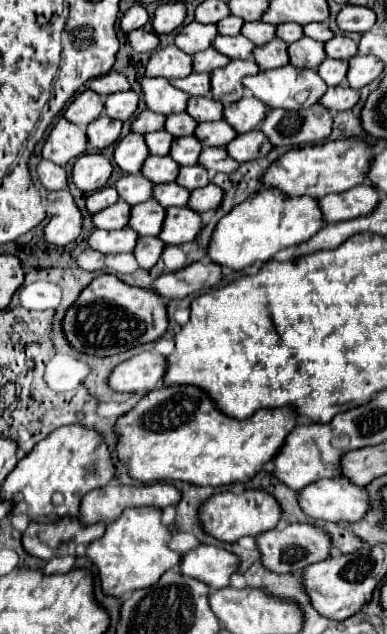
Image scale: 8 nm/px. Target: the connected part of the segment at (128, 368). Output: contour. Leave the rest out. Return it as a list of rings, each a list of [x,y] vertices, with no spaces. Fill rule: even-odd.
[[[150,352],[132,356],[120,362],[108,376],[108,386],[114,392],[136,394],[140,390],[156,390],[166,372],[166,358]]]

